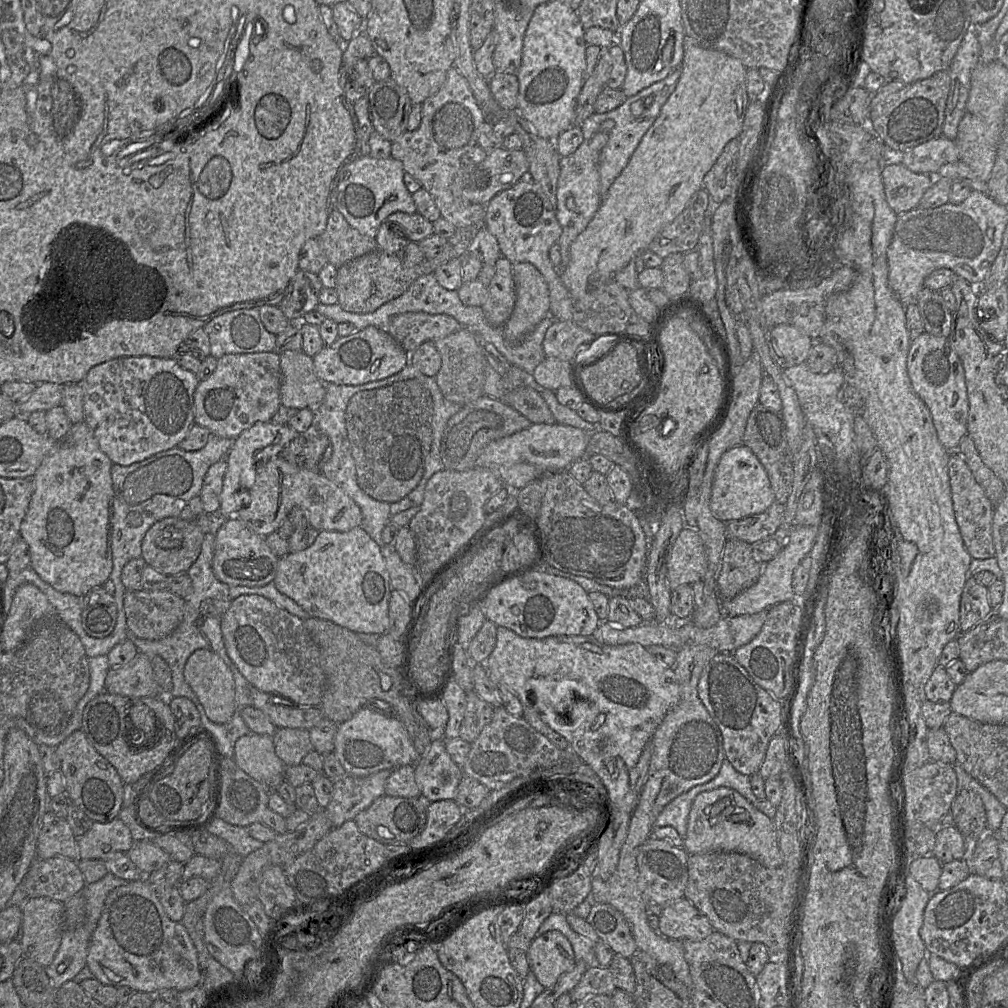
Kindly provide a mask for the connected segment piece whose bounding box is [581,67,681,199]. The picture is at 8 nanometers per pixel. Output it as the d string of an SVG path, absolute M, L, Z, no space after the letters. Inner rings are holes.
M676 67L665 79L653 83L649 87L641 90L636 95L629 97L626 101L612 111L606 113L593 112L581 125L584 140L589 140L591 133L597 133L601 130L601 124L606 120L613 120L615 125L609 132L609 138L606 145L600 152L599 157L599 175L600 175L600 193L603 197L607 194L609 188L615 179L626 167L632 154L638 147L643 136L653 125L662 106L666 103L670 95L676 88L681 75L681 67Z

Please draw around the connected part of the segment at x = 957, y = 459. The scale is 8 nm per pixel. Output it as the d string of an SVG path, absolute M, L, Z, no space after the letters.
M949 451L948 473L956 522L959 526L965 548L974 559L988 559L995 556L992 537L994 507L984 489L975 480L964 458L957 451Z

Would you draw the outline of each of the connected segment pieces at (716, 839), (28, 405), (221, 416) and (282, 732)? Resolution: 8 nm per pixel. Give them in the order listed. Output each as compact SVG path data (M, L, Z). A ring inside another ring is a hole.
M719 787L698 794L692 803L684 838L688 854L737 852L750 856L767 868L783 865L774 822L737 791Z
M41 383L30 396L16 401L18 415L29 415L35 411L48 411L61 406L64 385L55 383Z
M277 352L226 354L217 360L212 375L199 381L194 392L195 424L207 428L212 434L235 439L256 422L269 422L277 412L280 403L281 368Z
M277 728L273 735L276 755L285 766L296 766L314 748L309 730L301 728Z

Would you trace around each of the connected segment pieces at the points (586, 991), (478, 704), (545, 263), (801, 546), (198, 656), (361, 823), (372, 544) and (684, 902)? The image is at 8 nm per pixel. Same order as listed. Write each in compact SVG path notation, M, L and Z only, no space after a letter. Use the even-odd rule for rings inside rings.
M593 966L587 968L580 982L569 992L569 995L573 1001L583 1003L590 996L601 994L611 996L615 989L609 967Z
M475 691L466 692L466 710L459 737L470 744L474 742L492 720L493 713L494 708Z
M527 176L509 189L499 192L485 206L485 226L497 239L501 256L512 264L529 262L542 274L549 289L549 312L555 321L572 320L573 300L561 280L559 270L549 258L549 250L558 242L562 227L555 208L540 185Z
M807 525L792 527L787 534L787 539L781 551L774 559L763 566L758 581L731 599L721 598L722 616L755 614L768 610L778 603L793 601L795 599L795 593L792 588L793 572L800 561L809 555L818 533L818 527Z
M210 649L194 651L184 667L184 679L196 694L210 721L228 722L236 711L235 683L231 669L223 659Z
M382 795L353 819L361 833L384 844L408 845L426 826L427 802L422 797Z
M361 526L347 532L319 531L312 545L279 558L273 583L310 617L332 621L355 633L382 635L388 631L389 573L381 548Z
M685 897L662 908L659 928L669 939L690 941L701 941L714 931L707 917Z

